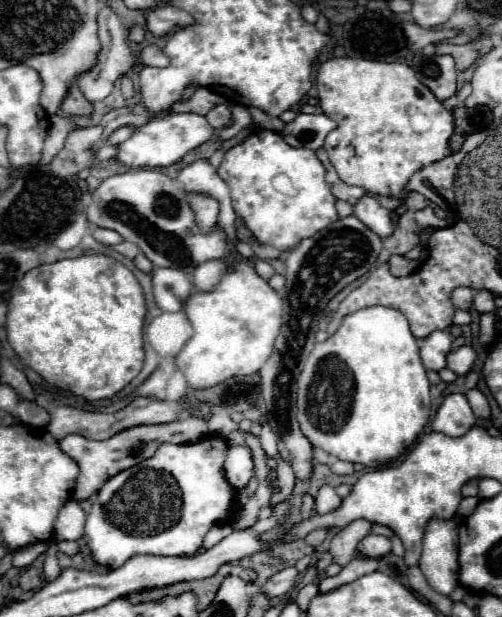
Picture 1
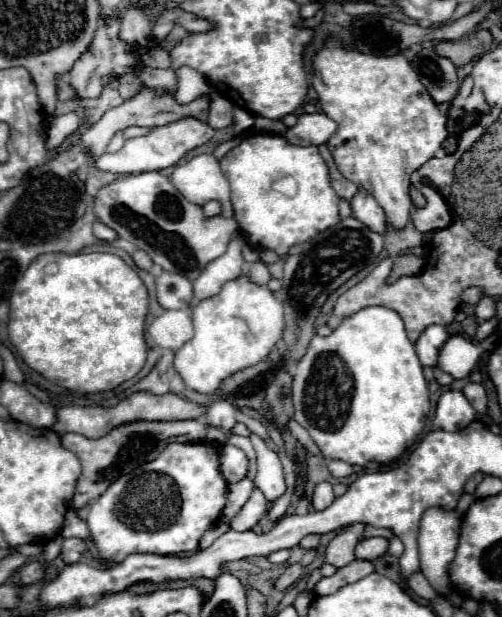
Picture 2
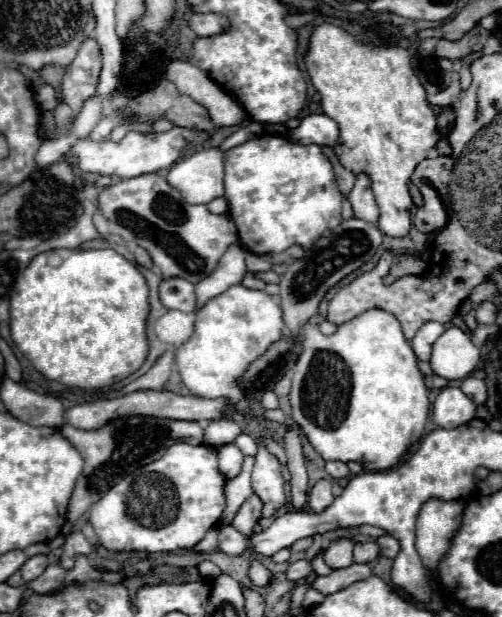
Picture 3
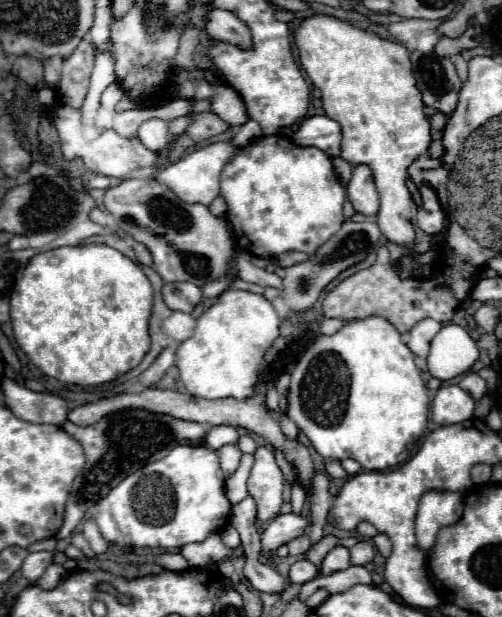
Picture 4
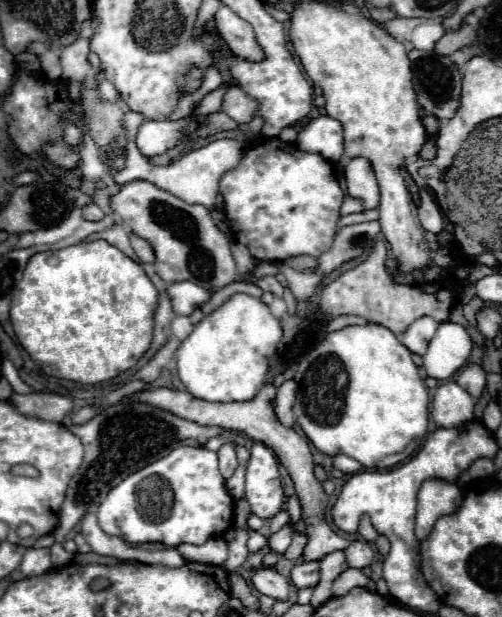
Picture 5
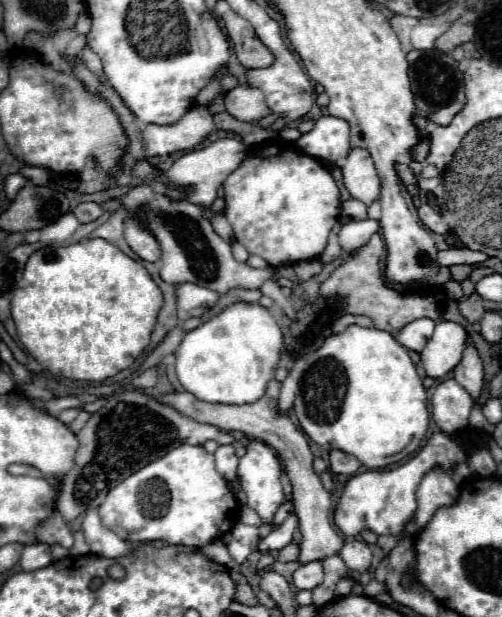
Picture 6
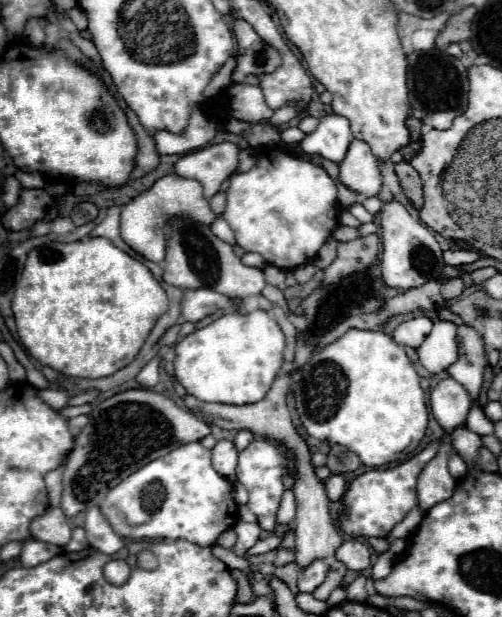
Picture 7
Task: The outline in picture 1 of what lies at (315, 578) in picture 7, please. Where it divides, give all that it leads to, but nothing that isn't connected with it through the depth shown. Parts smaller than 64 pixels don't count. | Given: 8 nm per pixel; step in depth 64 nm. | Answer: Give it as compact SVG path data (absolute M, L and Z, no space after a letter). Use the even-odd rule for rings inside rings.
M284 568L280 572L276 572L274 576L270 576L266 580L266 584L260 588L260 592L266 596L266 598L280 598L280 596L286 596L294 584L296 584L296 568Z

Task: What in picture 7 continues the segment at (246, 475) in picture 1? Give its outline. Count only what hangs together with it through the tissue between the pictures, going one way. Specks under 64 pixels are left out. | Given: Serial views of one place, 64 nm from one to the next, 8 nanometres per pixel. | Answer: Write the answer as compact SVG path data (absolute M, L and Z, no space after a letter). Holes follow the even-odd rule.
M218 440L218 444L212 450L212 464L218 474L222 474L228 482L236 482L236 460L238 460L238 450L232 440Z

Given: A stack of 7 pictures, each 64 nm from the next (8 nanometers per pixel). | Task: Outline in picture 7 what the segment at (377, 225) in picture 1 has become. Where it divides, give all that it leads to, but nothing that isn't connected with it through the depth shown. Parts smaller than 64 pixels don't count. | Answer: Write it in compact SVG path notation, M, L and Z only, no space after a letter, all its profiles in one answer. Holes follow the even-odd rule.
M354 140L346 152L346 158L340 164L340 182L354 190L360 200L372 198L380 192L382 174L378 160L370 152L370 146L362 140Z

